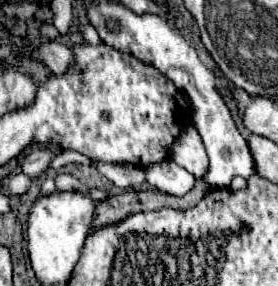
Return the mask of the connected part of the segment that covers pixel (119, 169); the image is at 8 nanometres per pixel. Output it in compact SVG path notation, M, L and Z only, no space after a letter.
M91 160L91 166L97 168L101 174L105 174L119 188L135 188L145 180L143 170L135 168L133 164L107 164L99 160Z

